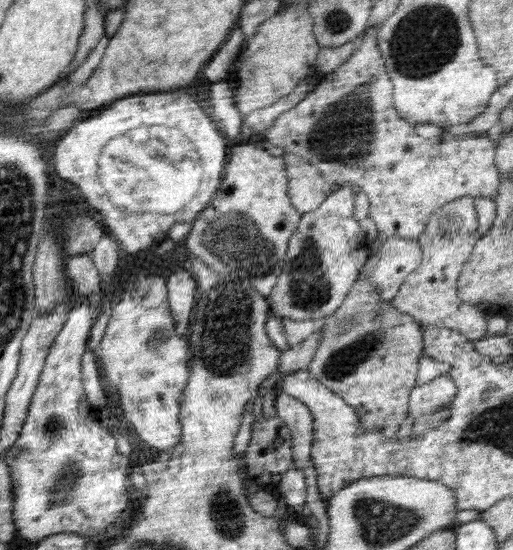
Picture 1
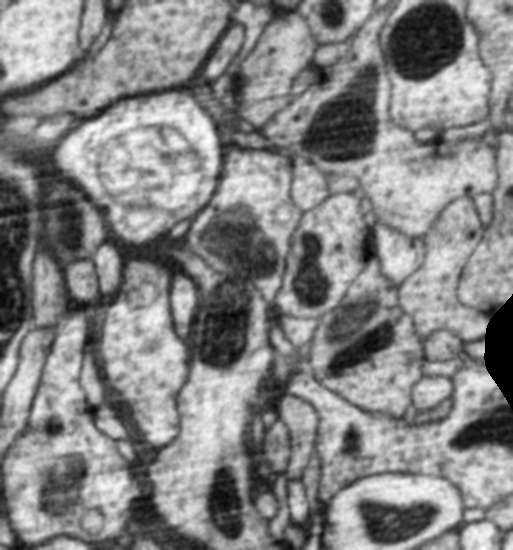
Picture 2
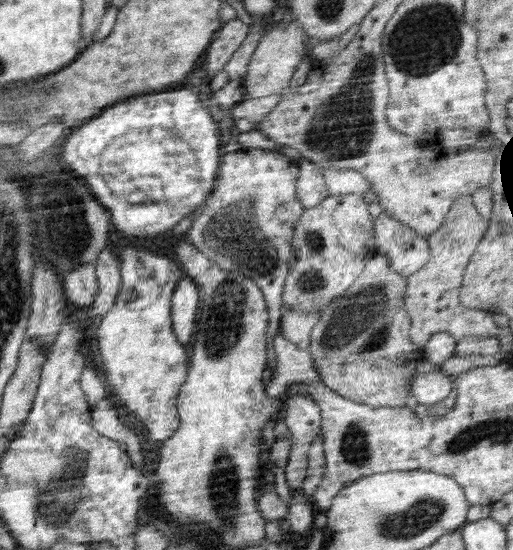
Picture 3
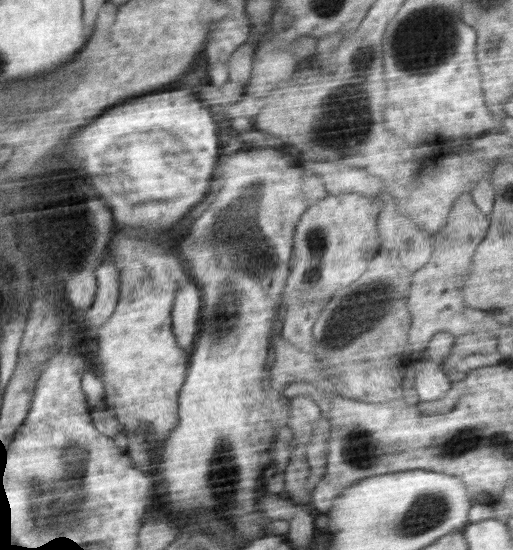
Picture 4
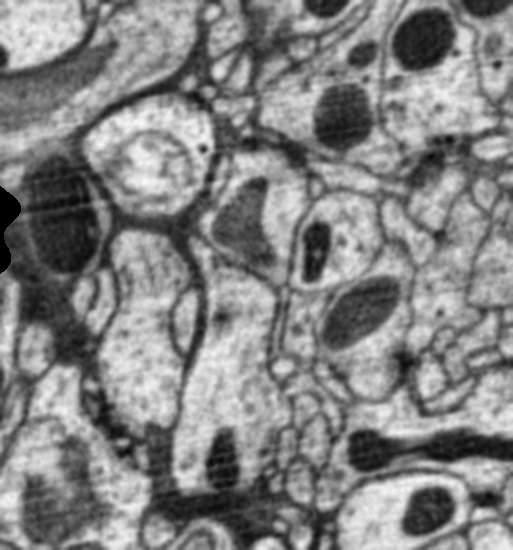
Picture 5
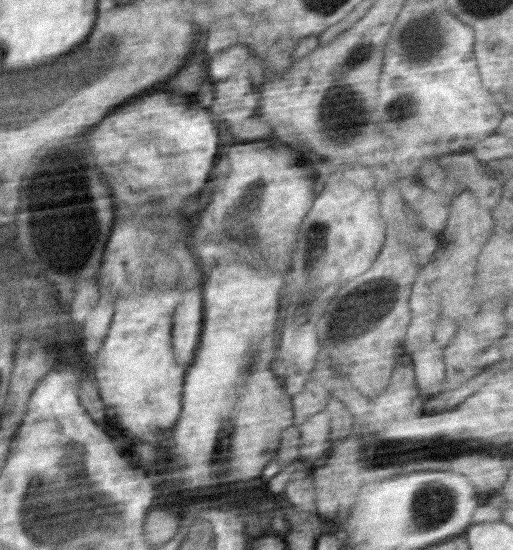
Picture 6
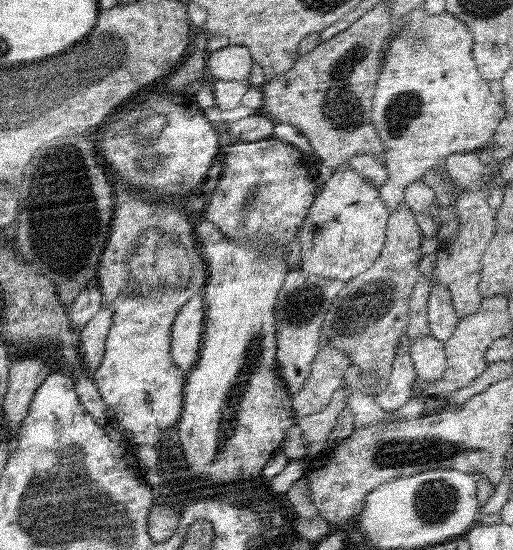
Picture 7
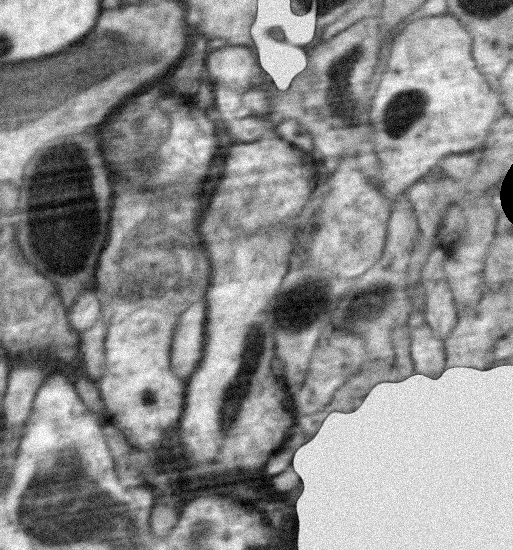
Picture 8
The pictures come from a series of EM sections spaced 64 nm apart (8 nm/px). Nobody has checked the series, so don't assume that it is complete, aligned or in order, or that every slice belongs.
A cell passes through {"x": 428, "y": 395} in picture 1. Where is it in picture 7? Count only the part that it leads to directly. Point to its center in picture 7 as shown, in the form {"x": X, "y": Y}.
{"x": 429, "y": 359}

